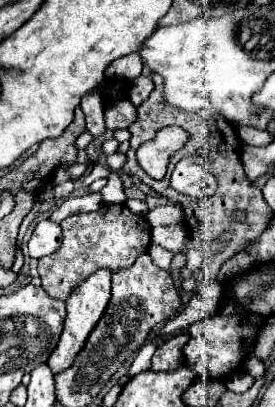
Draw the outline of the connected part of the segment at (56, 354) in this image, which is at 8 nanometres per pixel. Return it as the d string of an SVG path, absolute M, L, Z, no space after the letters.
M109 268L93 272L79 286L75 286L71 296L67 298L67 318L65 318L65 326L63 326L61 338L59 338L57 348L53 350L53 354L49 358L51 370L61 372L61 370L65 370L65 368L69 368L73 364L73 358L83 348L89 332L95 328L97 320L101 318L101 314L103 314L103 310L105 310L105 306L109 302L109 296L111 296L111 270Z

